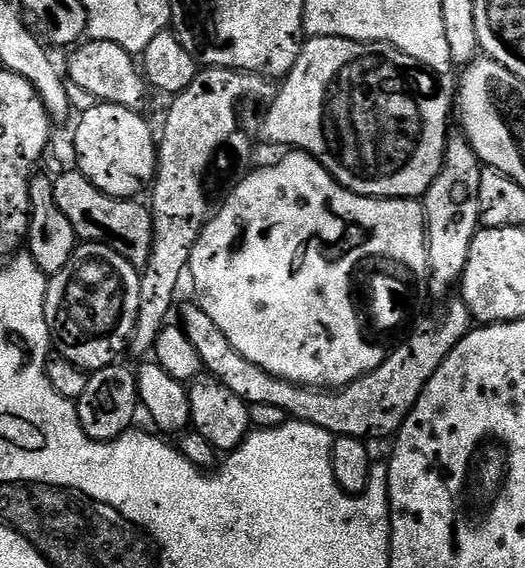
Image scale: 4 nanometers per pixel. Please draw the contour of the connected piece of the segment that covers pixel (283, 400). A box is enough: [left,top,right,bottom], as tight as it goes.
[179,301,471,440]

